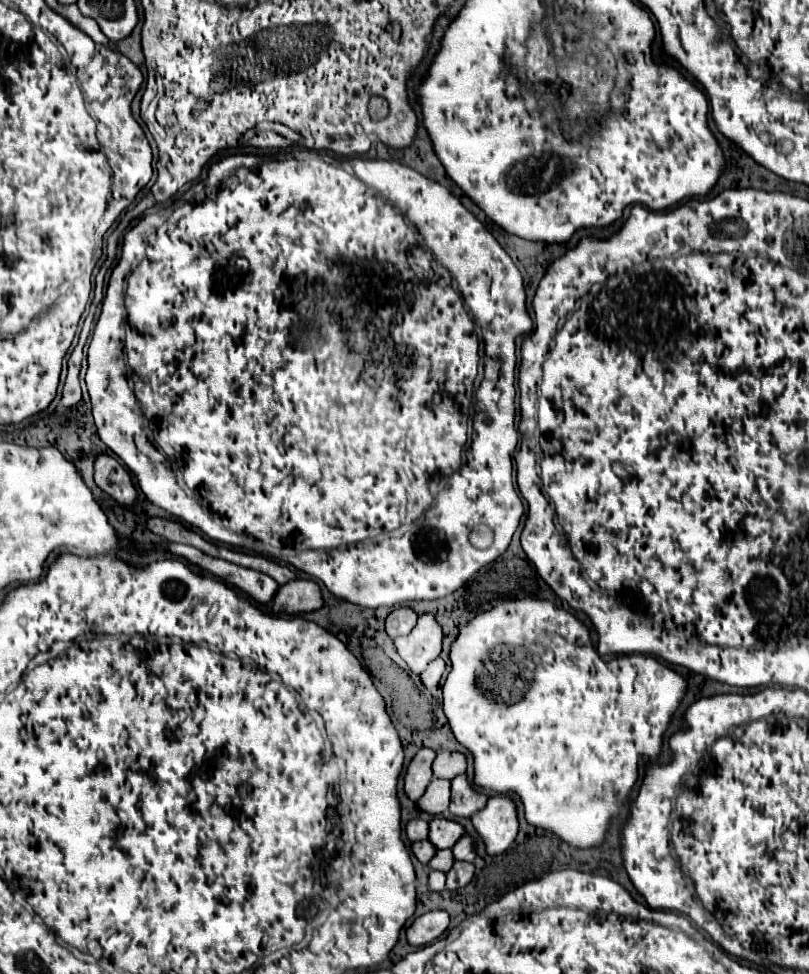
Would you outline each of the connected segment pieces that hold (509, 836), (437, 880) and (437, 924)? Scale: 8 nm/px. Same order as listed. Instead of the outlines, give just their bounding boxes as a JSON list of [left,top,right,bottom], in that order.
[[472,796,518,856],[428,870,446,892],[406,910,450,946]]

